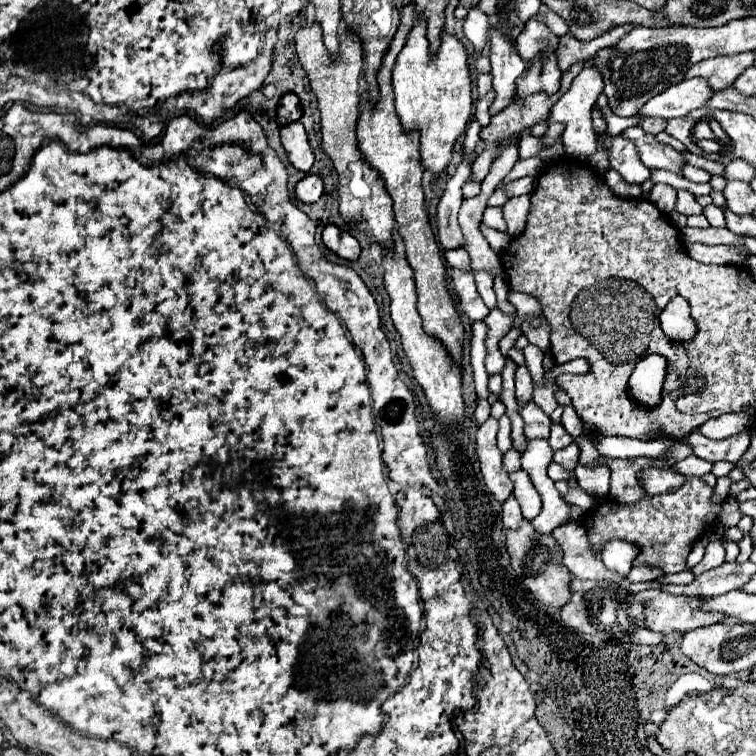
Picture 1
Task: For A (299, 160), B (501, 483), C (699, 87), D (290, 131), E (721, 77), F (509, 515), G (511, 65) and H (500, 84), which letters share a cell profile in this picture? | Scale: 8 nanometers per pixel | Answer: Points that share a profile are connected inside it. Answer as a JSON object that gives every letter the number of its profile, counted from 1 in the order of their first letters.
{"A":1,"B":2,"C":3,"D":1,"E":4,"F":5,"G":6,"H":6}

